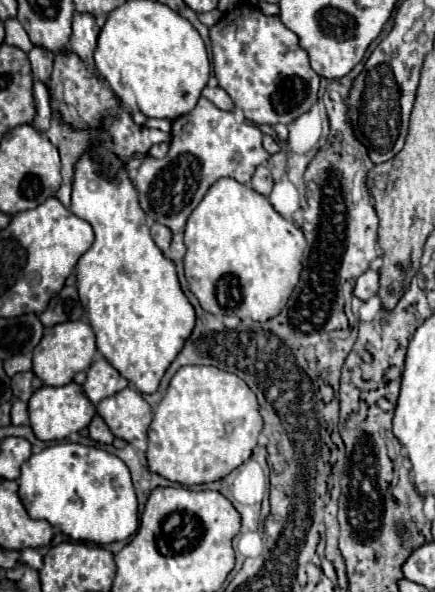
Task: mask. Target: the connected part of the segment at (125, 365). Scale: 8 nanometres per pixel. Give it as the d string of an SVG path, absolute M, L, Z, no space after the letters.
M102 141L102 143L98 143L98 145L92 145L90 149L86 149L86 151L78 157L78 161L76 161L76 165L74 165L72 207L70 207L70 209L72 209L72 213L74 213L76 217L80 217L80 219L84 219L86 223L90 223L92 229L94 229L94 235L96 235L92 247L90 247L90 249L88 249L88 251L78 259L75 274L76 288L78 293L80 293L80 301L82 301L82 307L84 307L84 315L86 315L90 327L94 329L98 351L100 351L100 353L102 353L102 355L112 363L112 367L116 367L116 369L120 371L122 377L126 377L130 383L134 383L138 391L142 391L142 393L154 393L154 391L158 389L158 385L160 385L160 379L162 379L164 371L166 371L168 365L176 359L176 355L180 353L184 341L186 341L188 335L192 333L192 327L194 327L194 307L190 305L190 301L188 301L186 295L182 293L182 287L180 287L180 281L178 281L178 275L176 275L176 267L174 267L174 263L172 263L170 259L166 259L166 257L162 255L162 251L158 249L158 245L152 241L150 227L146 225L146 213L142 211L142 207L140 207L140 203L138 203L138 191L134 189L130 177L128 177L128 171L126 171L124 161L122 161L116 153L112 153L112 149L110 149L110 141Z

